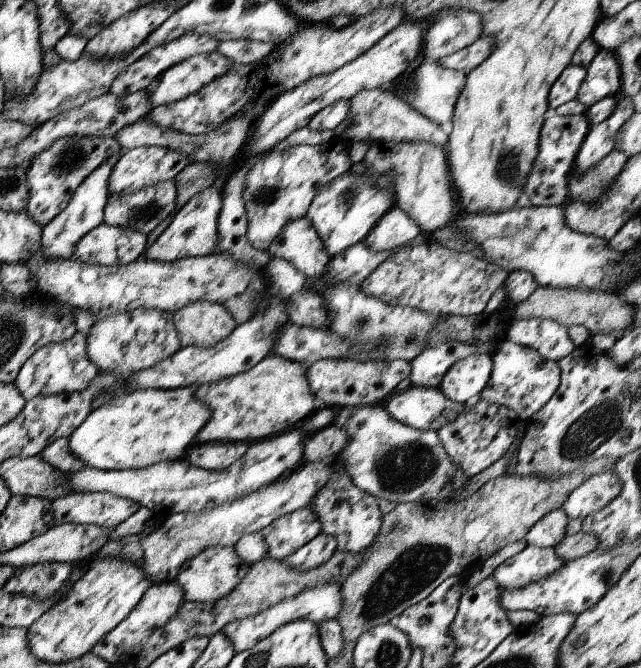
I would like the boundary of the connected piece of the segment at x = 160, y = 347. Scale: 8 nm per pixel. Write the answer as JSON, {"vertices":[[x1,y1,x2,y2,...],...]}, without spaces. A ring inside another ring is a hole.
{"vertices":[[138,307,96,319,86,336,87,357,102,374,127,376,150,368,182,348,172,317,173,314,166,311]]}

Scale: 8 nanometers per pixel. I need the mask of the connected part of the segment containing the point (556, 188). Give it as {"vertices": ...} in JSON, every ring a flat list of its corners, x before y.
{"vertices":[[577,98,569,100,555,110,557,115,546,119,541,128,539,153,523,190,533,205,547,207,566,202,569,195,568,181,571,166,574,166,577,152,591,128,584,113,586,107]]}

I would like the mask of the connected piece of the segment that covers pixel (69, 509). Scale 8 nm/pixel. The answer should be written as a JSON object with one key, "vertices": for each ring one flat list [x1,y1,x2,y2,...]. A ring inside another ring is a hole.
{"vertices":[[111,492,70,493,51,502,56,525,64,523,93,524,115,529,141,504,112,494]]}

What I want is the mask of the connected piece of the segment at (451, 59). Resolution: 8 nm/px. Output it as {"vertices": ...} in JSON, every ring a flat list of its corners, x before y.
{"vertices":[[484,35,470,46,444,57,438,62,449,69,469,72,480,66,492,54,494,47,494,36]]}

